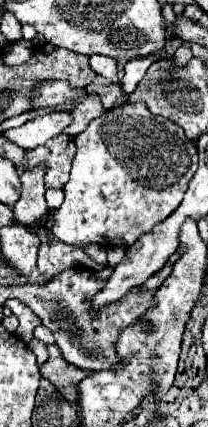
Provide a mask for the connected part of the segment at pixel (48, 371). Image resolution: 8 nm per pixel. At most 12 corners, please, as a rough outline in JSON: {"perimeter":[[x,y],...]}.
{"perimeter":[[56,345],[40,367],[70,405],[78,405],[78,383],[88,371],[64,363]]}

